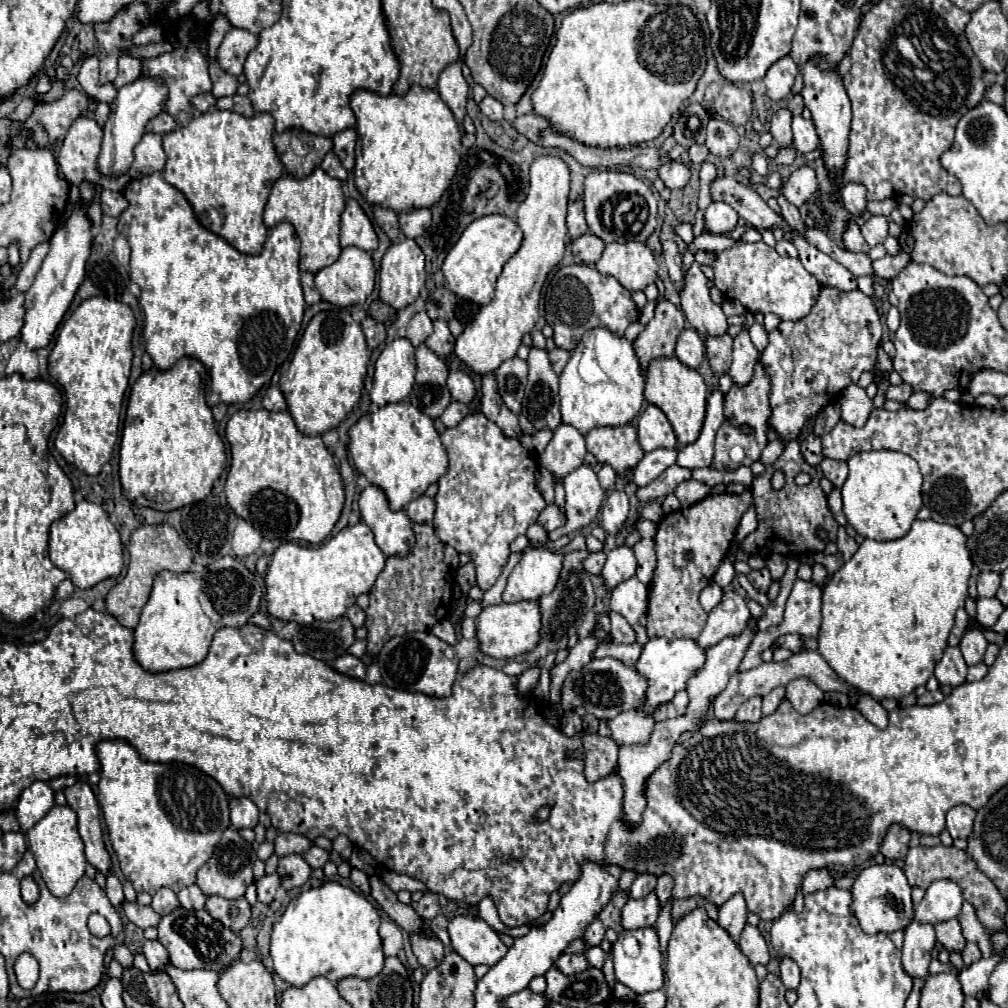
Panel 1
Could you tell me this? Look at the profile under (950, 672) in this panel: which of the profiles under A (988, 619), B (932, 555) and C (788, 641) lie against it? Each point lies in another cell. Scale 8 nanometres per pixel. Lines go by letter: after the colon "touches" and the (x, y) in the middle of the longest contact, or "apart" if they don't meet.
A: apart
B: touches (939, 660)
C: apart

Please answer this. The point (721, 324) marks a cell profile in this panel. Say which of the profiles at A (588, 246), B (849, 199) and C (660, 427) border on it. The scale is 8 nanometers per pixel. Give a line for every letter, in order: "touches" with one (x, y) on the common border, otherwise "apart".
A: apart
B: apart
C: apart

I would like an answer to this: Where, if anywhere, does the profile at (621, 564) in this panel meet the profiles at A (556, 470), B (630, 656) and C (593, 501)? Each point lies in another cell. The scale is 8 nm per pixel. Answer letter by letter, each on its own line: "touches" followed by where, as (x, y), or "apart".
A: apart
B: apart
C: apart

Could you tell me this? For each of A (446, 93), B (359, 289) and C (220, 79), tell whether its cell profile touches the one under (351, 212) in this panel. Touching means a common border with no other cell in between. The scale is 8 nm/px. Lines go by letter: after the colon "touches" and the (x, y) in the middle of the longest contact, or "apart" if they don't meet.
A: apart
B: touches (357, 247)
C: apart

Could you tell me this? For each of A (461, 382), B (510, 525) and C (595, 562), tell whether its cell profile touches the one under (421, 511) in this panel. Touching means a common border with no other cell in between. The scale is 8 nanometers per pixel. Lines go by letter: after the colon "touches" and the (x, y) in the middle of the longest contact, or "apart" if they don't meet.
A: apart
B: touches (434, 511)
C: apart

